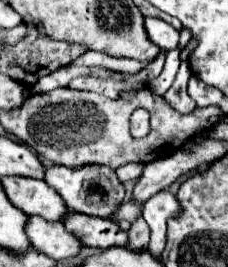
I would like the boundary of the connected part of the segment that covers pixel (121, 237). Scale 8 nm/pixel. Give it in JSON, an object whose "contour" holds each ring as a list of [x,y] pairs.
{"contour":[[[69,212],[63,224],[85,246],[93,246],[101,250],[107,250],[111,246],[127,246],[127,232],[107,218],[103,220],[103,218],[93,218],[87,214]]]}

